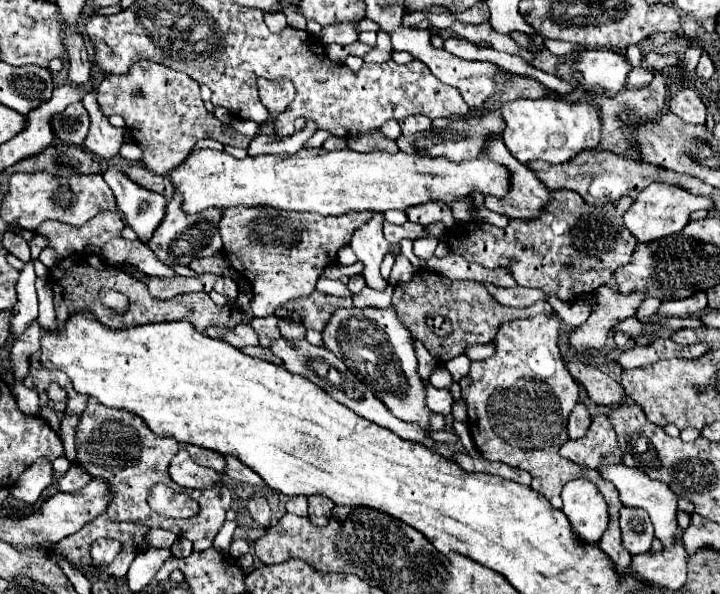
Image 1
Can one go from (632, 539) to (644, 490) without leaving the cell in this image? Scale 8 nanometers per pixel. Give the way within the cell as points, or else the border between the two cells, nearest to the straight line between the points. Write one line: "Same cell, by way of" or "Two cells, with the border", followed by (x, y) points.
Two cells, with the border (624, 506), (630, 508), (641, 508), (647, 511), (654, 527), (654, 538)

